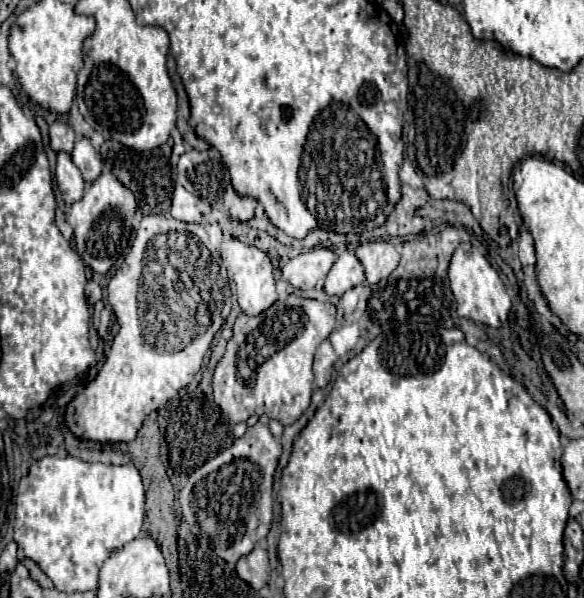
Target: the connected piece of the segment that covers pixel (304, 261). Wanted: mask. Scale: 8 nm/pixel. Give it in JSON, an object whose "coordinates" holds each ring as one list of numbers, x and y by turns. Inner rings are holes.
{"coordinates":[[319,247,289,259,289,263,283,265,283,279,295,289,307,291,323,283,333,263,335,253,331,253,327,247]]}

